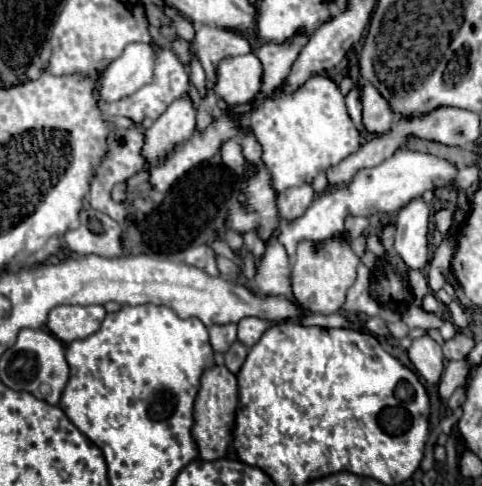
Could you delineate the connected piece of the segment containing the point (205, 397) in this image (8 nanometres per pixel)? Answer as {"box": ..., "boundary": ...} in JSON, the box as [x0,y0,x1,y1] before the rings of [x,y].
{"box":[193,365,237,461],"boundary":[[[219,365],[205,369],[201,377],[201,391],[195,401],[195,425],[193,425],[193,437],[197,441],[199,455],[203,461],[215,461],[225,455],[227,445],[231,441],[235,409],[237,409],[237,377],[229,369]]]}

